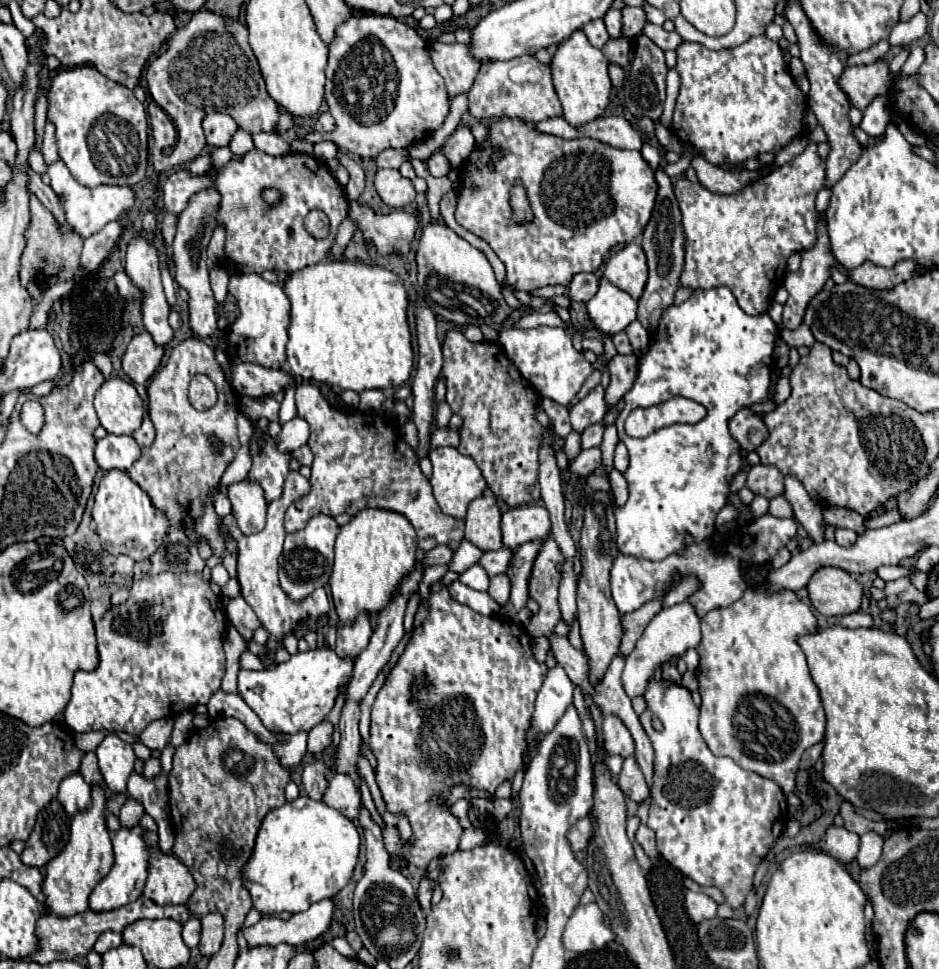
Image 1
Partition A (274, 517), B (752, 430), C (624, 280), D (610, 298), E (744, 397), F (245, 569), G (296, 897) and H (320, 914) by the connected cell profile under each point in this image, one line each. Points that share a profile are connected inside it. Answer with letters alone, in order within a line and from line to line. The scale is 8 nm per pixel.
A F
B
C
D
E
G
H

